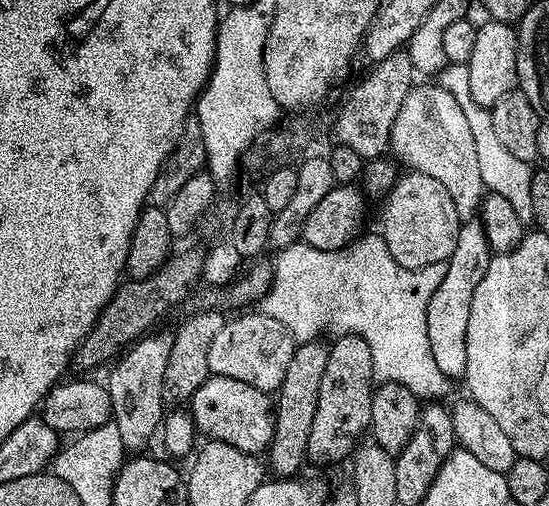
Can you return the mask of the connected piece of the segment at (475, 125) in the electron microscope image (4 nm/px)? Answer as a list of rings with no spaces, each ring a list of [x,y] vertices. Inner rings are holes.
[[[446,64],[437,74],[437,83],[450,95],[453,95],[464,113],[466,122],[469,123],[470,134],[473,135],[474,150],[477,151],[478,170],[481,171],[484,190],[487,193],[502,195],[516,209],[517,215],[524,223],[533,222],[532,186],[530,183],[533,172],[532,166],[528,162],[517,159],[510,151],[505,151],[505,147],[501,147],[497,135],[493,135],[491,110],[473,103],[473,95],[469,95],[467,66]]]

